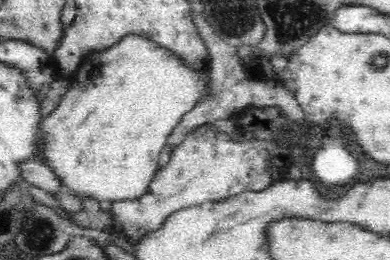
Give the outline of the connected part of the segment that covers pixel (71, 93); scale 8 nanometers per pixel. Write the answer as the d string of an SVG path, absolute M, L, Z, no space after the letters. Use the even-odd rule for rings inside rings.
M126 34L126 36L118 40L116 46L112 46L108 50L102 50L102 52L94 52L94 54L88 56L88 60L90 62L97 62L96 72L93 74L94 82L91 84L88 84L88 82L82 83L82 81L74 82L63 95L57 107L51 112L50 116L46 116L46 118L43 118L39 122L39 134L42 134L42 138L39 138L40 157L54 171L54 174L63 183L63 186L80 199L82 196L89 196L98 200L100 203L102 200L108 200L108 202L113 203L120 200L140 198L142 194L146 194L148 186L150 186L156 171L159 169L158 157L160 156L160 152L162 152L162 148L167 143L168 136L170 136L170 133L182 120L182 116L189 110L192 110L196 106L196 103L207 95L211 65L206 64L202 70L192 70L173 52L170 52L167 48L158 46L158 44L152 42L146 35L142 36L141 34Z

